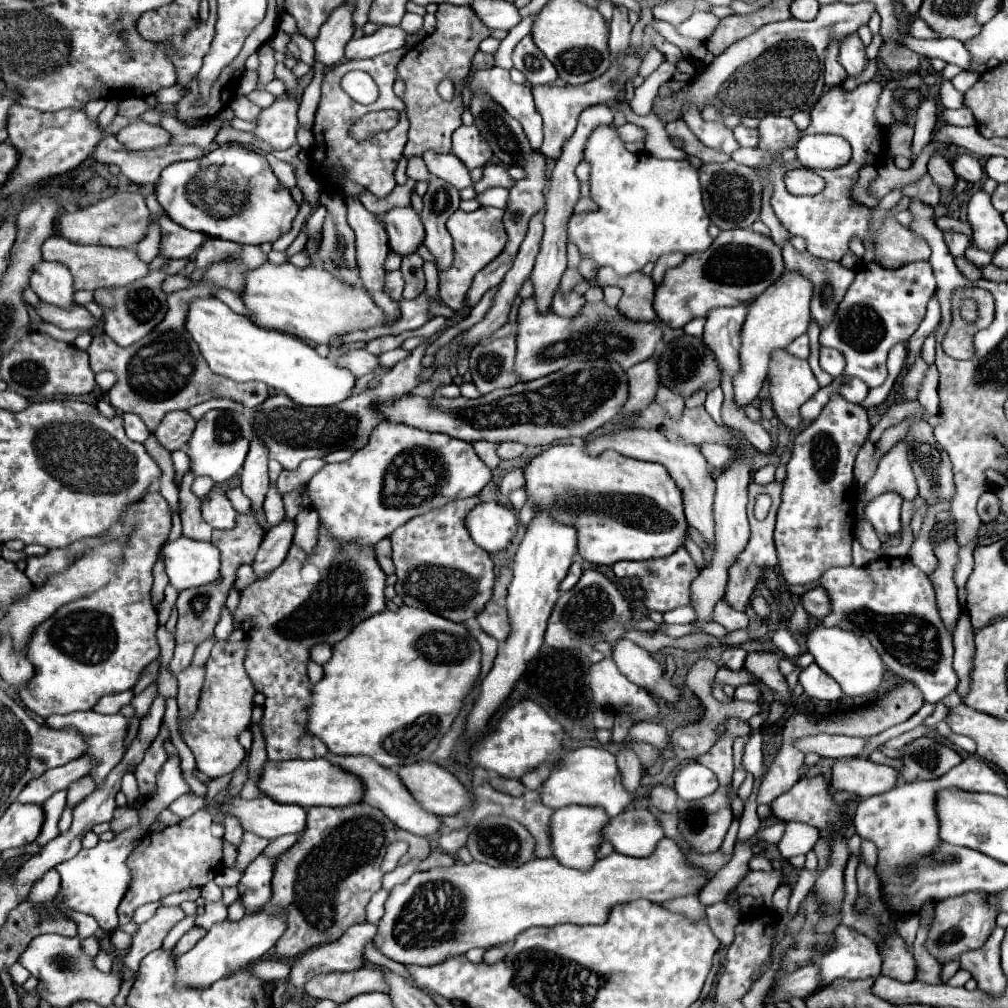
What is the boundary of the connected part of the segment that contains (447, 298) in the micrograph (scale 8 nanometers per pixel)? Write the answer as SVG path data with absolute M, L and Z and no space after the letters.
M480 207L472 213L458 209L448 219L446 227L454 239L454 261L450 269L444 269L442 273L438 273L438 283L440 283L440 297L452 311L460 311L466 307L466 293L470 289L474 275L504 251L508 235L502 225L502 213L504 211L496 207Z

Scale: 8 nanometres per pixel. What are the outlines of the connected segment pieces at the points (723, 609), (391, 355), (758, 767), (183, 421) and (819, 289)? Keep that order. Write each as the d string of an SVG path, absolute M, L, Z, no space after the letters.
M720 599L713 611L714 622L721 624L728 632L748 627L748 616L742 611L736 611L726 603L726 599Z
M399 347L379 355L378 359L382 365L386 365L386 367L392 368L396 363L406 358L408 355L408 351L405 351Z
M760 729L754 731L754 735L750 737L746 749L744 749L744 759L742 759L742 765L748 773L754 775L754 779L758 779L764 771L762 767L762 761L764 761L764 755L762 755L762 733Z
M170 411L162 419L154 435L158 437L162 447L166 447L168 451L176 451L186 447L188 439L194 433L194 427L196 427L196 419L192 419L188 411Z
M790 243L784 245L782 257L786 271L796 271L814 285L810 311L812 311L812 319L820 327L824 327L828 323L828 317L832 317L836 305L844 297L848 285L852 283L854 271L842 267L838 261L818 259L806 251L798 253L790 247Z

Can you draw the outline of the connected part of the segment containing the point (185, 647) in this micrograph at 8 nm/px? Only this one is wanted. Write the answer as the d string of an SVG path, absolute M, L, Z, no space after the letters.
M186 641L186 643L178 643L176 649L174 649L174 659L170 663L170 669L172 673L176 675L180 669L188 667L192 663L192 657L194 657L194 651L196 651L196 645Z

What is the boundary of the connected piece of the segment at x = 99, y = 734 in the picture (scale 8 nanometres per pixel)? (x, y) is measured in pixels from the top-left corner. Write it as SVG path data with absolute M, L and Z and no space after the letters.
M78 711L78 713L70 713L70 715L52 715L52 717L46 719L46 725L48 727L58 727L58 729L72 725L72 727L80 729L80 733L84 733L84 737L88 737L88 743L90 743L88 755L96 757L96 761L100 761L100 765L96 765L96 769L92 769L92 773L90 773L96 779L96 783L100 783L110 773L110 769L124 757L130 721L120 713L100 715L96 711Z

